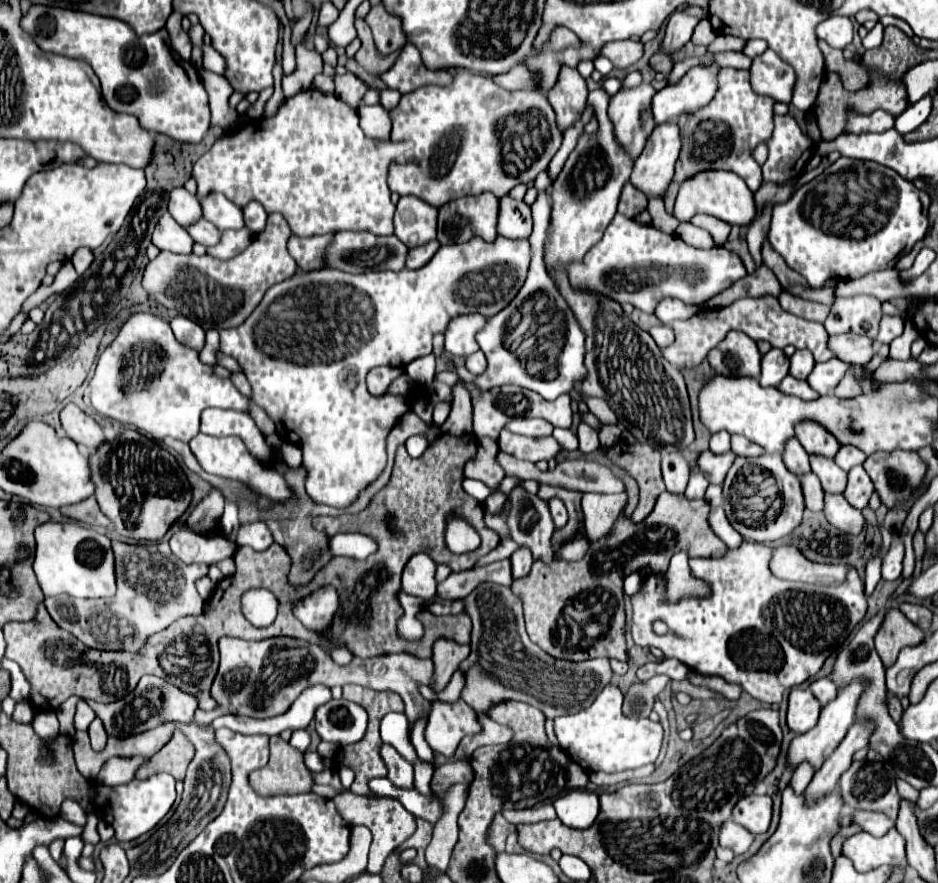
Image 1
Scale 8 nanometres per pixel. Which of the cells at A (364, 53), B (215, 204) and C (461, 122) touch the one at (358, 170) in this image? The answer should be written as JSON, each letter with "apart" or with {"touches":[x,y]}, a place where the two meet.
{"A":"apart","B":{"touches":[223,195]},"C":{"touches":[387,172]}}

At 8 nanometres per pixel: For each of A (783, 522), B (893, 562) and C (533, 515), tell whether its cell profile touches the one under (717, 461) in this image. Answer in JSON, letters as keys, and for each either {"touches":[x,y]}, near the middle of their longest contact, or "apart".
{"A":{"touches":[728,469]},"B":"apart","C":"apart"}

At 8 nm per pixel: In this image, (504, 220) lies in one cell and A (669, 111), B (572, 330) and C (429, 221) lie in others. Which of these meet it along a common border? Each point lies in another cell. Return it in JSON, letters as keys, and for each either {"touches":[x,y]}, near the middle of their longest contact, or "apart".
{"A":"apart","B":{"touches":[532,221]},"C":"apart"}

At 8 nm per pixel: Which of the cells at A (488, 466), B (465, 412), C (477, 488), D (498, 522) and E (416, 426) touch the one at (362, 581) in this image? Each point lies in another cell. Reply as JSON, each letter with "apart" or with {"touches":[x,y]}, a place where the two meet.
{"A":{"touches":[471,459]},"B":{"touches":[456,434]},"C":{"touches":[468,493]},"D":{"touches":[490,527]},"E":{"touches":[395,451]}}

